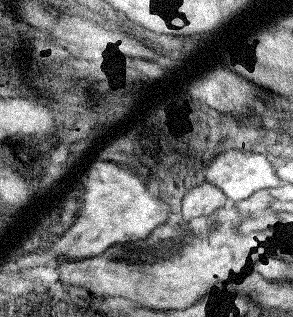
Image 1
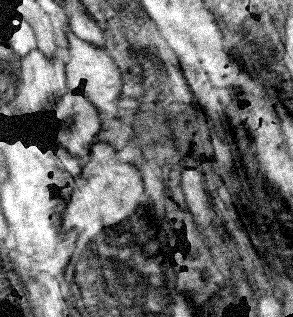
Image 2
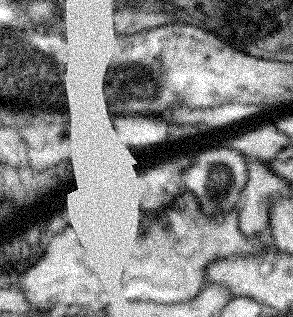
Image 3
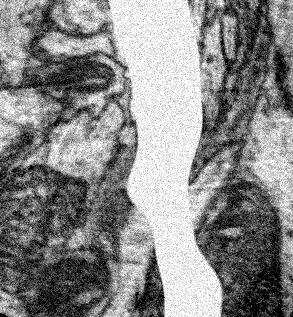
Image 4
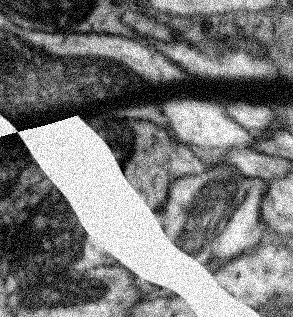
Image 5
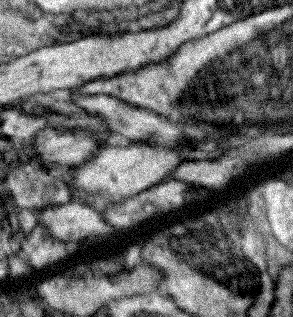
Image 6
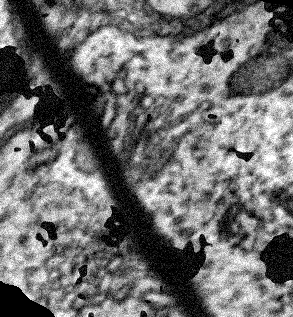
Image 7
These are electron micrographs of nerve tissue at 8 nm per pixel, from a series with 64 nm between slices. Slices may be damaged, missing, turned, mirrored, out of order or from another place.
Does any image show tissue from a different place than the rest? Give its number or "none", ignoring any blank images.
7

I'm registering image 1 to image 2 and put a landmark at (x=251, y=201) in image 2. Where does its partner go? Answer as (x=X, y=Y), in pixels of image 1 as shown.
(x=97, y=96)

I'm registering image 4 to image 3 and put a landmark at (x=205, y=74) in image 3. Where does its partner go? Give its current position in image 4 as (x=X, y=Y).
(x=269, y=153)

